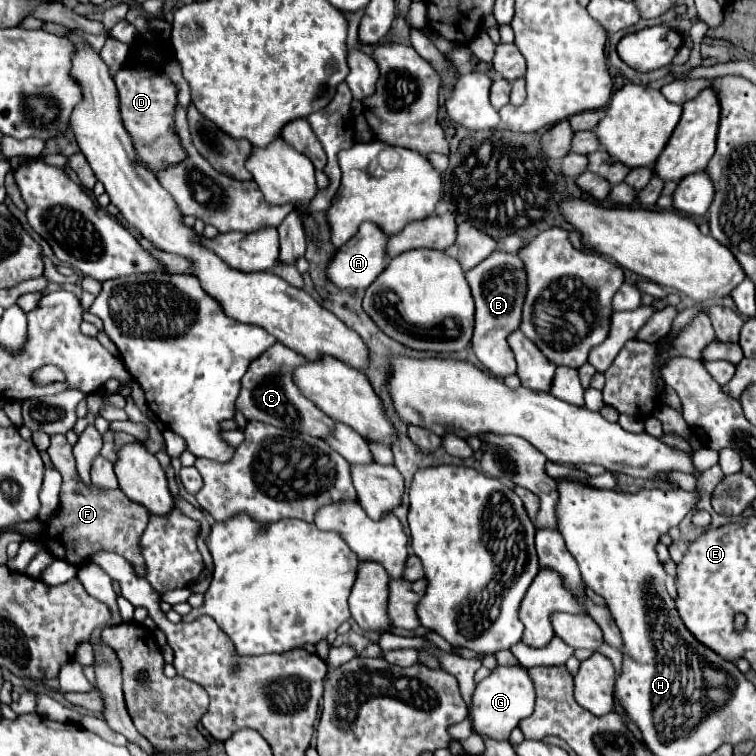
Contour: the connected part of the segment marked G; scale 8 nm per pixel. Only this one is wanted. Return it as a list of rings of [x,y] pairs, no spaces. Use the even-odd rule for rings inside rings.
[[[498,666],[492,670],[488,678],[476,684],[472,694],[472,706],[468,710],[468,718],[472,722],[472,730],[478,736],[492,740],[508,740],[510,732],[518,726],[518,722],[534,712],[534,686],[532,680],[522,666]]]

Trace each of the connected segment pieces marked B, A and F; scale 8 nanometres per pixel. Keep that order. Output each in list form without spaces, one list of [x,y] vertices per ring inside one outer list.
[[[492,252],[492,256],[486,258],[480,266],[466,272],[466,280],[472,288],[472,296],[476,302],[476,328],[472,338],[472,350],[476,358],[496,378],[506,378],[516,372],[516,360],[506,338],[520,324],[522,300],[526,294],[526,276],[522,272],[522,262],[516,254]]]
[[[370,222],[360,224],[358,232],[334,252],[326,266],[326,278],[338,286],[338,288],[368,288],[372,280],[386,268],[388,258],[386,258],[386,234]]]
[[[64,434],[50,436],[48,454],[50,454],[56,470],[64,478],[62,492],[60,492],[60,508],[42,532],[48,550],[56,558],[64,558],[78,566],[84,564],[98,550],[118,552],[120,556],[124,556],[126,560],[130,560],[134,564],[136,574],[144,576],[144,560],[140,556],[138,538],[148,524],[150,512],[142,504],[130,500],[122,490],[100,490],[96,486],[90,486],[90,488],[84,486],[76,472],[72,446],[68,444]]]

